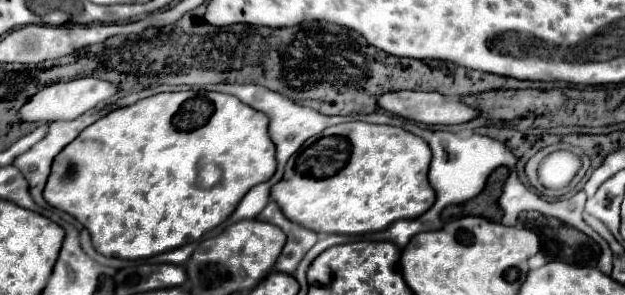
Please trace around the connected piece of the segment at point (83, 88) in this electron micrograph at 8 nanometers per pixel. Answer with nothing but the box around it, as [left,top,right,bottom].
[19,79,115,123]

